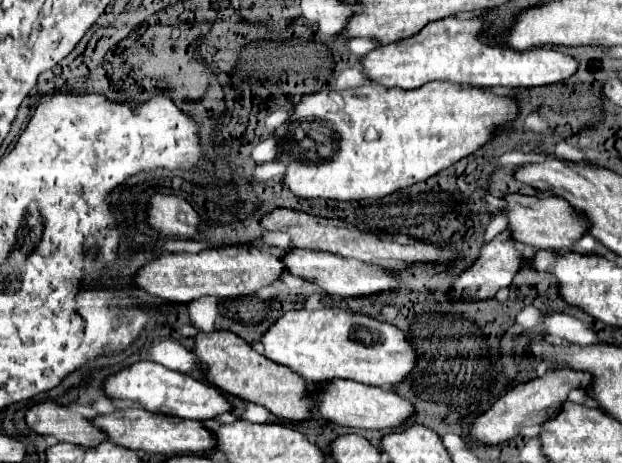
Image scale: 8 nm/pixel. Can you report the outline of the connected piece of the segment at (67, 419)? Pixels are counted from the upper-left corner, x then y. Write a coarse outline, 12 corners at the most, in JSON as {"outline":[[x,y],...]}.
{"outline":[[54,402],[34,404],[24,422],[58,442],[108,440],[84,416]]}

